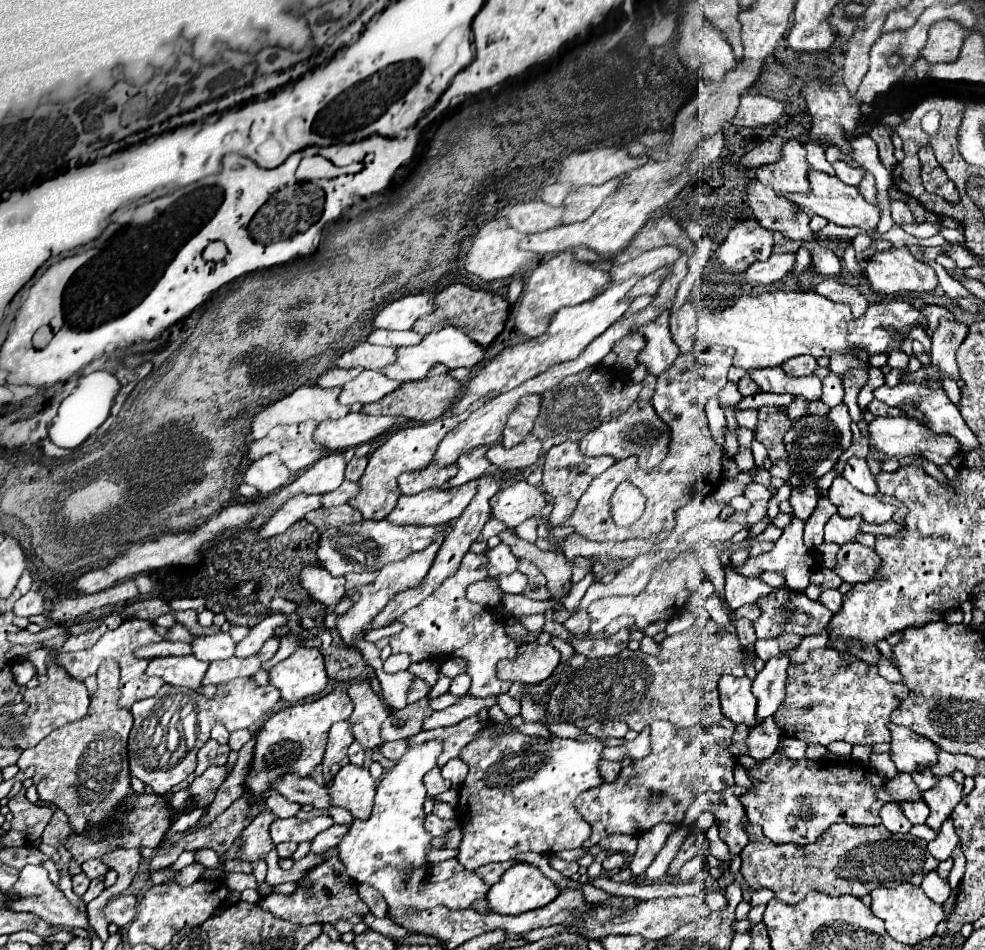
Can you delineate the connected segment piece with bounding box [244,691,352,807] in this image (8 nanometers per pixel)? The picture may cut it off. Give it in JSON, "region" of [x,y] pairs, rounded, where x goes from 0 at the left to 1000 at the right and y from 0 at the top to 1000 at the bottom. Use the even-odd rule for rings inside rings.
{"region":[[[337,727],[321,738],[303,740],[298,744],[288,744],[278,748],[260,772],[258,795],[254,801],[254,812],[248,822],[248,833],[254,839],[254,847],[262,849],[268,845],[268,835],[276,833],[276,824],[286,820],[292,814],[301,814],[303,818],[315,818],[319,807],[327,803],[331,776],[337,761],[345,757],[353,757],[357,753],[357,738],[351,727]]]}

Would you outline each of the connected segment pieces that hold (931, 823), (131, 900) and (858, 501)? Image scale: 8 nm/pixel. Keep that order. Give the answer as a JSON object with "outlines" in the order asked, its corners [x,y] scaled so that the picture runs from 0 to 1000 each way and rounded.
{"outlines":[[[[958,816],[952,820],[952,826],[944,833],[938,833],[940,847],[944,849],[944,860],[940,864],[940,868],[946,875],[954,875],[954,868],[962,862],[962,858],[969,854],[969,849],[975,845],[977,841],[977,826],[971,824],[964,816]]],[[[136,942],[114,944],[106,953],[104,961],[110,972],[118,972],[120,976],[128,976],[130,972],[134,972],[134,965],[138,963],[138,944]]],[[[849,500],[847,508],[841,515],[841,525],[849,532],[851,542],[855,544],[867,544],[875,542],[879,551],[899,551],[908,542],[908,534],[895,529],[889,521],[879,521],[867,513],[855,502]]]]}

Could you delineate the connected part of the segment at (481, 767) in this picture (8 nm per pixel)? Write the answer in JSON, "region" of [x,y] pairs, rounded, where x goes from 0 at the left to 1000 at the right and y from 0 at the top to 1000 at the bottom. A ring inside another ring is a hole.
{"region":[[[499,761],[477,780],[467,799],[475,803],[477,812],[467,828],[467,843],[463,847],[469,866],[469,887],[465,906],[473,915],[485,915],[499,906],[516,906],[528,898],[542,896],[558,900],[571,894],[585,894],[599,881],[599,868],[583,852],[583,841],[587,835],[609,826],[613,820],[609,816],[609,801],[613,791],[611,778],[569,778],[569,776],[538,776],[522,765],[510,765]]]}

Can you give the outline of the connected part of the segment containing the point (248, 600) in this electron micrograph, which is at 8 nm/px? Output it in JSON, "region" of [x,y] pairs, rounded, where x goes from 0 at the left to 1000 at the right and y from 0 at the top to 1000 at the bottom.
{"region":[[[309,546],[301,548],[292,559],[278,563],[278,565],[270,565],[270,567],[264,567],[260,557],[254,557],[254,555],[244,557],[240,561],[236,561],[234,565],[227,565],[227,567],[215,572],[205,582],[201,593],[171,597],[169,601],[164,601],[162,616],[160,616],[160,628],[164,628],[166,633],[175,633],[181,628],[207,628],[209,641],[213,641],[217,645],[227,645],[236,658],[250,658],[250,660],[260,660],[260,656],[264,656],[268,649],[274,647],[274,643],[272,643],[274,633],[278,628],[288,628],[288,631],[298,633],[303,637],[301,645],[311,645],[313,649],[317,649],[321,654],[321,660],[315,664],[321,671],[331,664],[329,639],[325,635],[321,635],[321,631],[317,631],[311,624],[311,620],[303,612],[303,603],[313,595],[325,595],[325,591],[321,591],[323,572],[325,572],[325,559],[319,557],[317,553],[313,553],[313,548],[309,548]]]}

